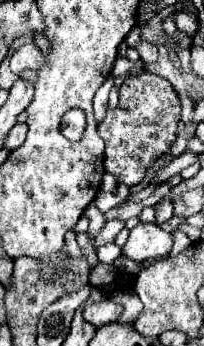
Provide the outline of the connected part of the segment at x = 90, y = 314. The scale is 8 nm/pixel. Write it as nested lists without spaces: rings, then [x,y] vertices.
[[[104,298],[104,300],[96,302],[96,304],[88,304],[88,306],[84,308],[82,316],[84,316],[92,326],[100,328],[100,326],[104,326],[104,324],[116,322],[116,320],[120,318],[122,310],[124,310],[124,308],[122,308],[120,304],[112,302],[110,298]]]

